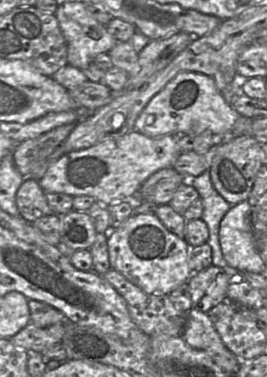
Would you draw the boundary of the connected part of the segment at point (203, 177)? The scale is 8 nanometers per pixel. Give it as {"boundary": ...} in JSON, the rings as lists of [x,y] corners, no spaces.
{"boundary":[[[208,170],[188,181],[198,191],[203,204],[201,219],[207,224],[209,230],[207,243],[212,249],[212,265],[223,268],[230,275],[231,281],[242,278],[242,274],[230,267],[224,259],[219,240],[220,222],[232,205],[215,190]]]}

